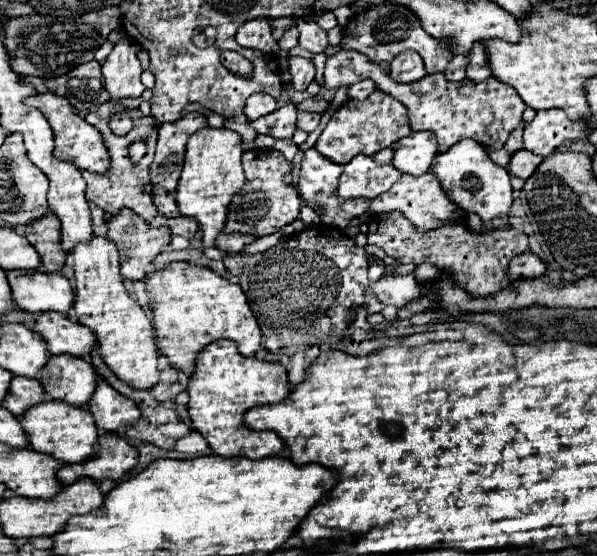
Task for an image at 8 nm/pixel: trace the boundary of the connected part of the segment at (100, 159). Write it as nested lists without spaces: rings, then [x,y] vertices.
[[[35,93],[31,97],[25,99],[25,105],[31,105],[35,109],[39,109],[51,129],[53,129],[53,137],[55,137],[55,157],[57,159],[63,159],[63,161],[71,161],[75,163],[81,171],[87,169],[87,171],[93,171],[93,173],[105,173],[109,169],[109,155],[107,155],[107,149],[105,149],[105,143],[103,143],[103,137],[97,133],[97,129],[93,129],[93,125],[89,125],[85,119],[81,119],[71,103],[61,97],[61,95],[55,95],[55,93]]]

